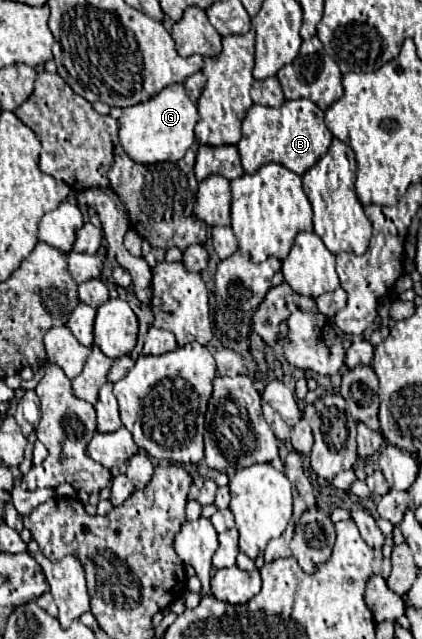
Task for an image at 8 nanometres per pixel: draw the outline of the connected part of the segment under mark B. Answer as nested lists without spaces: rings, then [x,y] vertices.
[[[311,99],[285,101],[281,107],[251,105],[243,119],[243,137],[237,143],[245,173],[255,173],[265,163],[281,163],[297,175],[303,175],[331,145],[331,131],[325,127],[323,111]]]

